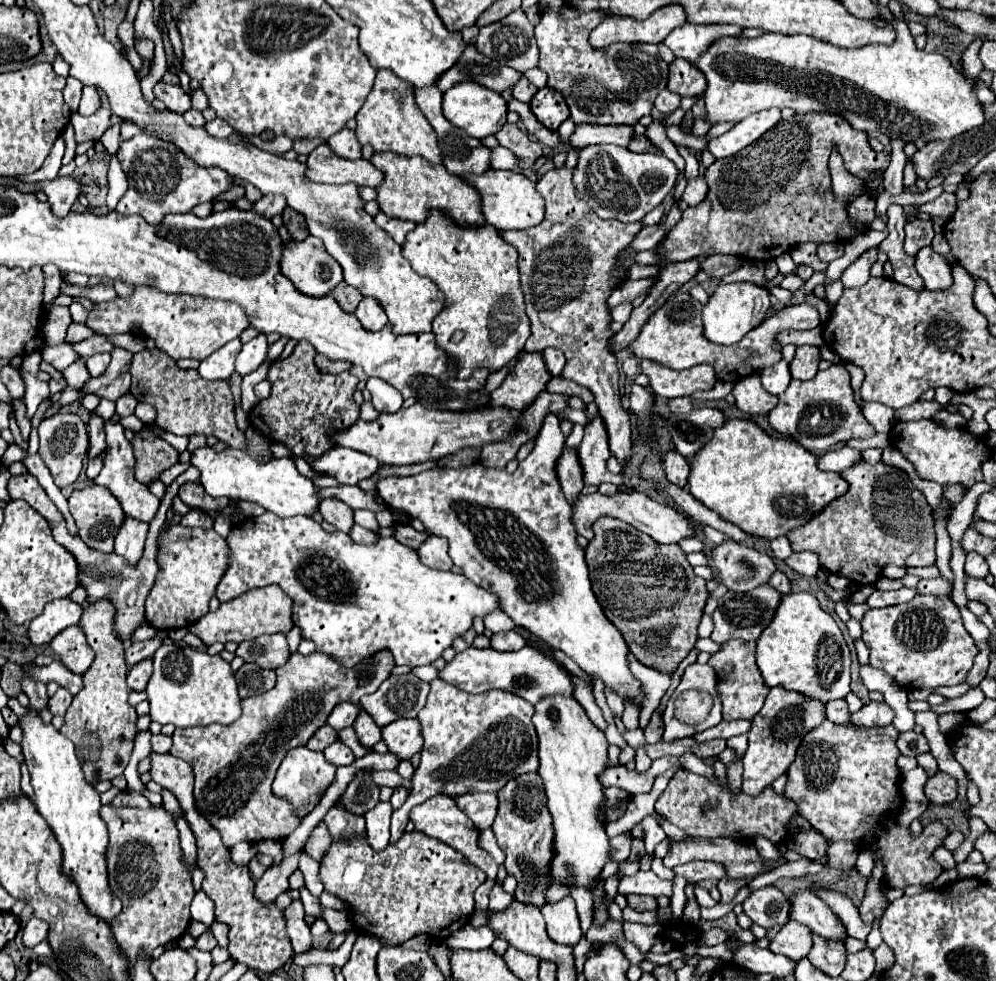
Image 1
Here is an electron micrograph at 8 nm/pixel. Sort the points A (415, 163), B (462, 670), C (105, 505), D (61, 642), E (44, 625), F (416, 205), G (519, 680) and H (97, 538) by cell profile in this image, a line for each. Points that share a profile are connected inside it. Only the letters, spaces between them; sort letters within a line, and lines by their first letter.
A F
B G
C H
D
E

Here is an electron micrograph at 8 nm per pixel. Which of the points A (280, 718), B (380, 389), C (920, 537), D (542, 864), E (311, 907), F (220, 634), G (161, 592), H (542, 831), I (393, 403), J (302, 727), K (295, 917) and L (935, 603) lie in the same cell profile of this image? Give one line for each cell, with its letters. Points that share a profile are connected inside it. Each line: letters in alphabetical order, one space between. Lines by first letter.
A J
B I
C
D H
E
F
G
K
L

